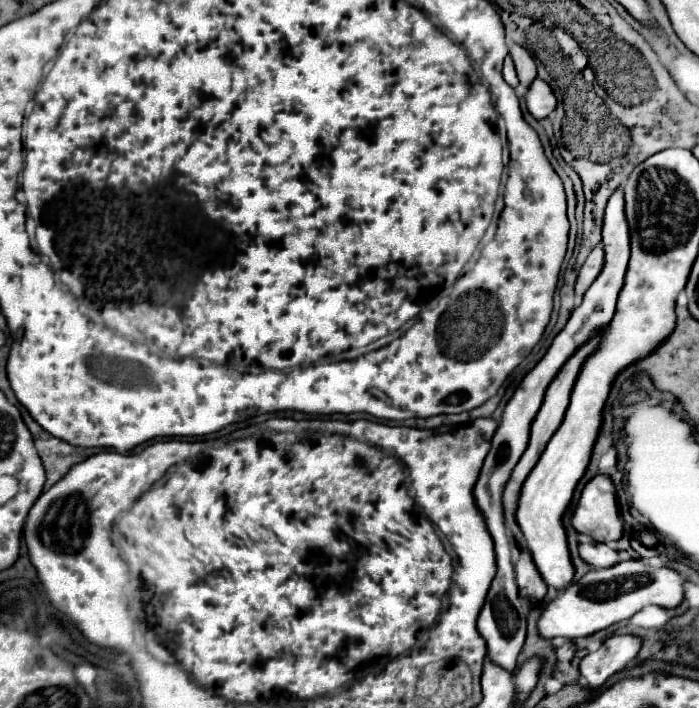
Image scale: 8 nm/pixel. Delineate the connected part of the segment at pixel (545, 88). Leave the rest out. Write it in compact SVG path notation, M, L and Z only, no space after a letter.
M541 78L533 80L533 84L527 90L525 100L527 100L527 110L537 120L547 118L557 108L557 96L553 94L551 86L545 80L541 80Z

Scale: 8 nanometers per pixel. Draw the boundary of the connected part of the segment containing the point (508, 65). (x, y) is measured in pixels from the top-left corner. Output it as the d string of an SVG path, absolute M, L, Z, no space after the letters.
M507 56L507 58L505 58L505 66L503 66L503 78L505 78L505 82L507 82L509 86L517 88L519 80L517 80L517 74L515 74L515 66L513 66L513 60L511 60L511 56Z

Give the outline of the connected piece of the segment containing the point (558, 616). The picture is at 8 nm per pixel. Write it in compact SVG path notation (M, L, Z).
M639 560L619 562L605 570L585 574L579 582L571 584L557 600L549 602L539 618L539 634L545 638L583 638L591 636L615 622L627 620L643 606L655 604L663 608L675 608L683 600L683 578L671 568L651 568Z

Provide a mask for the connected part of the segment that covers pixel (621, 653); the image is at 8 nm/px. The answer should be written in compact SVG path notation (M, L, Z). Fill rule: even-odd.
M615 634L607 638L599 650L589 652L581 660L581 676L589 688L599 688L609 676L619 672L629 660L633 660L643 646L643 640L635 634Z

